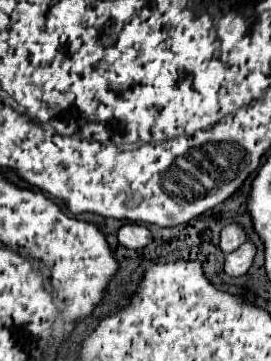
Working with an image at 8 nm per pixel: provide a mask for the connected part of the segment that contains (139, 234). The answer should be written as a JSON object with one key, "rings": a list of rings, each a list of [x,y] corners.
{"rings":[[[125,224],[119,234],[117,234],[119,242],[127,248],[145,248],[149,242],[153,242],[153,234],[139,224]]]}

